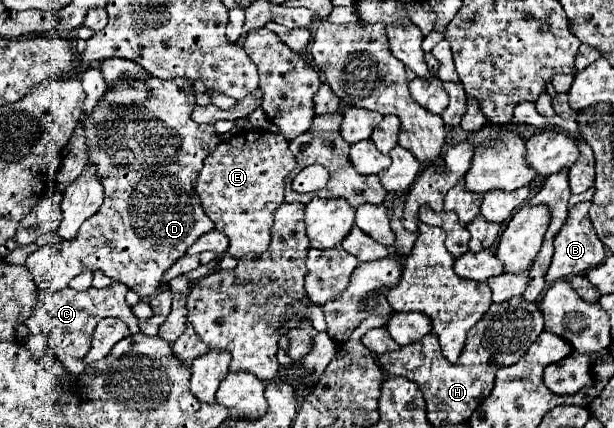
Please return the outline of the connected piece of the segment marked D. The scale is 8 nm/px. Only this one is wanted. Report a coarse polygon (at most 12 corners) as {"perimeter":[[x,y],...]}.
{"perimeter":[[187,78],[81,118],[105,200],[25,266],[139,296],[215,224],[195,192],[221,142]]}

